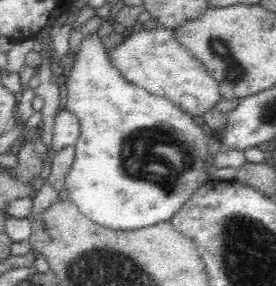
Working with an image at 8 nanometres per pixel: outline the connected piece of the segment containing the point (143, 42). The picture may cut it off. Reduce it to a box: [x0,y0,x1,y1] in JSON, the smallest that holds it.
[108,27,224,116]

